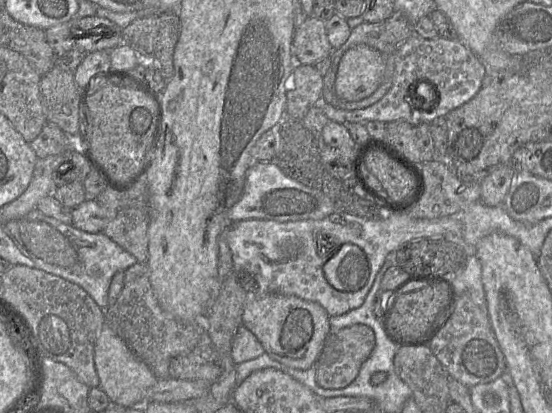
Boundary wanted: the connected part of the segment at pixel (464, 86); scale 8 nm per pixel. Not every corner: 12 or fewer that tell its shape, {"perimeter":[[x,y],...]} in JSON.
{"perimeter":[[413,33],[393,84],[330,121],[431,124],[472,99],[488,68],[459,39]]}

